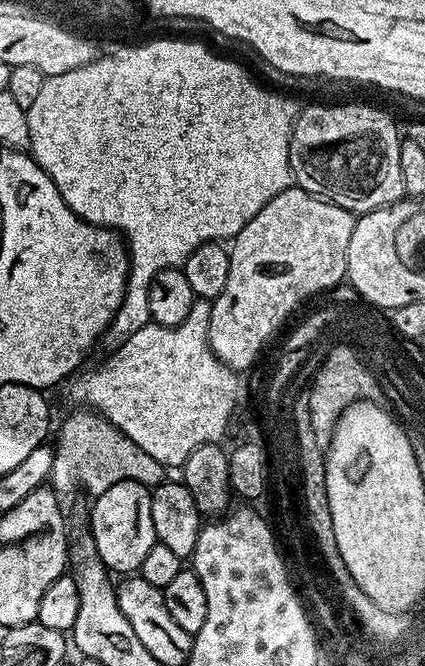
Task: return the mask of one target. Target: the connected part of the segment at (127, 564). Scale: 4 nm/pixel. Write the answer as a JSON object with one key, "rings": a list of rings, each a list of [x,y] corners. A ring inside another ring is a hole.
{"rings":[[[122,480],[91,501],[93,504],[90,534],[94,538],[98,558],[102,558],[109,573],[135,573],[142,566],[150,546],[158,543],[154,534],[154,518],[150,515],[151,501],[150,488],[134,480]]]}

